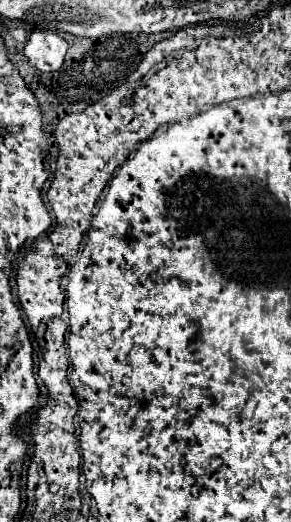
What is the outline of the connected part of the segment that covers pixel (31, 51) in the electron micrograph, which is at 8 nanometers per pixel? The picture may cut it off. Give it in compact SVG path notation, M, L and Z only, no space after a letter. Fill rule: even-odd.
M33 31L23 53L29 63L39 71L57 71L67 53L67 41L51 31Z

